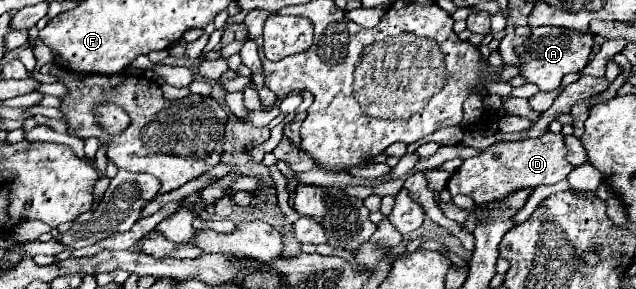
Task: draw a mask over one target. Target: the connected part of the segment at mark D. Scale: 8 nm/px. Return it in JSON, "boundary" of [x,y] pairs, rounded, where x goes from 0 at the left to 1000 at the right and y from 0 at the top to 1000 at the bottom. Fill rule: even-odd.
{"boundary":[[[862,453],[846,481],[830,488],[789,488],[761,516],[755,536],[739,543],[726,564],[726,578],[704,626],[704,654],[711,675],[730,668],[739,675],[748,702],[767,702],[774,689],[789,689],[792,675],[821,654],[821,647],[846,647],[846,640],[871,640],[893,612],[899,592],[890,557],[887,467]]]}

